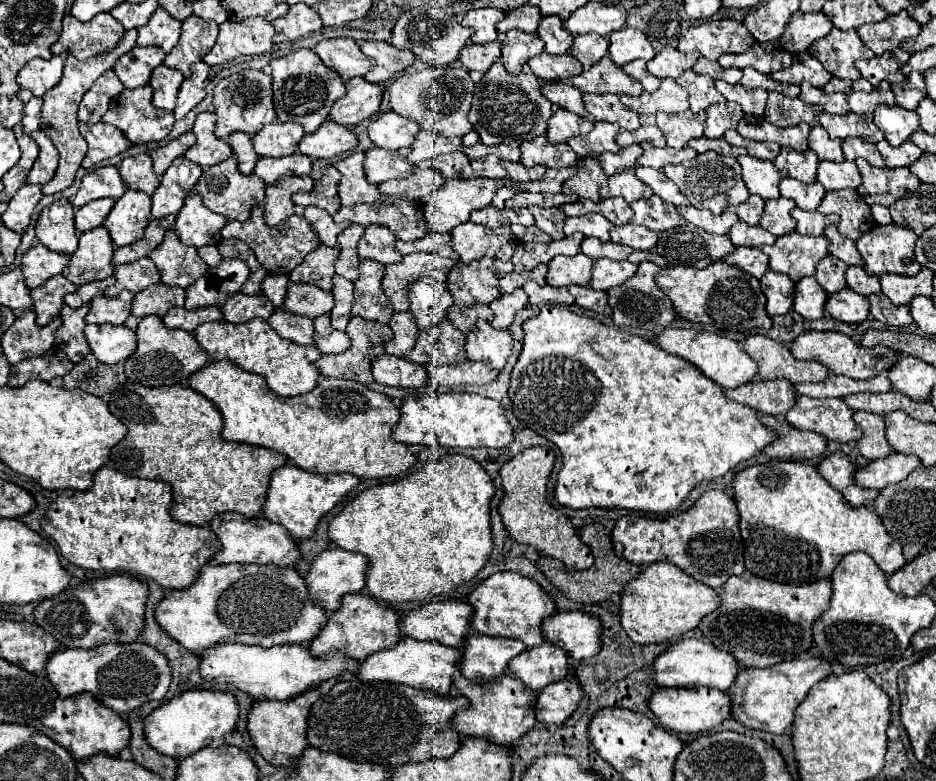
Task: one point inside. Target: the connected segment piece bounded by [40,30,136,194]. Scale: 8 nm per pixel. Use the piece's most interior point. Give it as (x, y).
(59, 122)

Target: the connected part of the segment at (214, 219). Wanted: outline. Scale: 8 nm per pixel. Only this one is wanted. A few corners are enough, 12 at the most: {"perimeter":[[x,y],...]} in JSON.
{"perimeter":[[190,190],[174,230],[184,244],[220,244],[222,214]]}

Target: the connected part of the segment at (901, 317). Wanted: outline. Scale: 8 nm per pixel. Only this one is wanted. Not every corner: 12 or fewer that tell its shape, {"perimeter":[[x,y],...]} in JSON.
{"perimeter":[[872,294],[870,314],[890,328],[912,324],[910,306],[896,306]]}

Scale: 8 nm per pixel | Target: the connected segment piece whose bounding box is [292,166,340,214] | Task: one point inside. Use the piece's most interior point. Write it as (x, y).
(323, 195)

